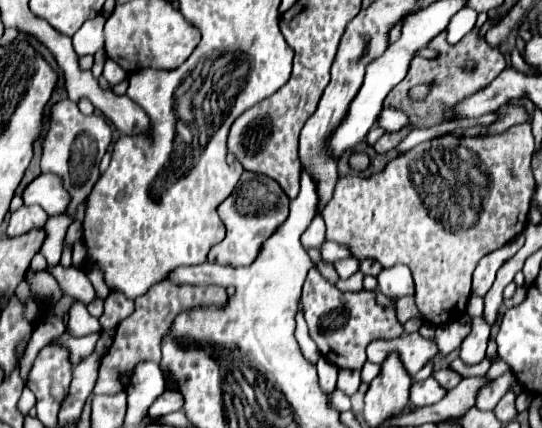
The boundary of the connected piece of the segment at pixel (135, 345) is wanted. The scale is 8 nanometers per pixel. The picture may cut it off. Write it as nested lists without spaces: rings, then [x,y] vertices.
[[[170,280],[160,282],[154,286],[154,290],[146,292],[142,298],[136,300],[136,310],[132,316],[122,320],[116,330],[116,338],[112,346],[108,348],[106,356],[102,358],[100,364],[100,374],[94,386],[94,394],[114,394],[122,390],[124,386],[118,382],[120,374],[132,374],[134,366],[142,360],[150,362],[160,362],[160,346],[158,342],[162,340],[162,334],[170,328],[170,322],[180,314],[182,310],[188,310],[190,306],[207,306],[216,304],[223,306],[228,300],[228,295],[224,287],[216,284],[202,284],[202,286],[190,286],[190,284],[174,284]]]

